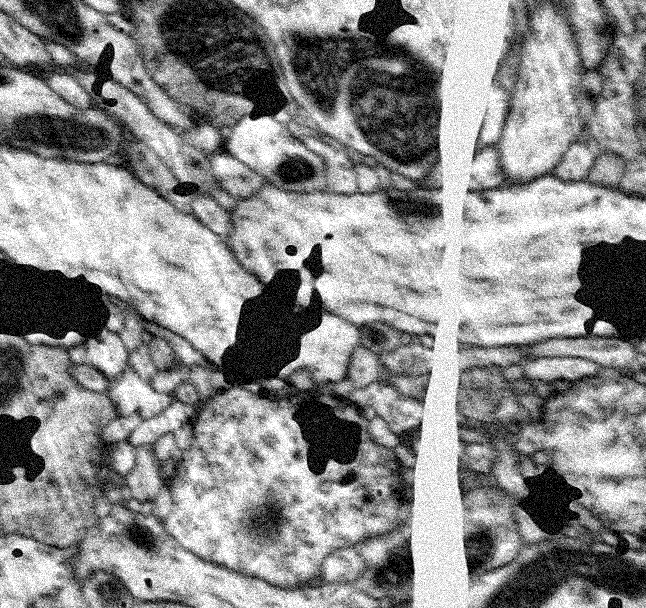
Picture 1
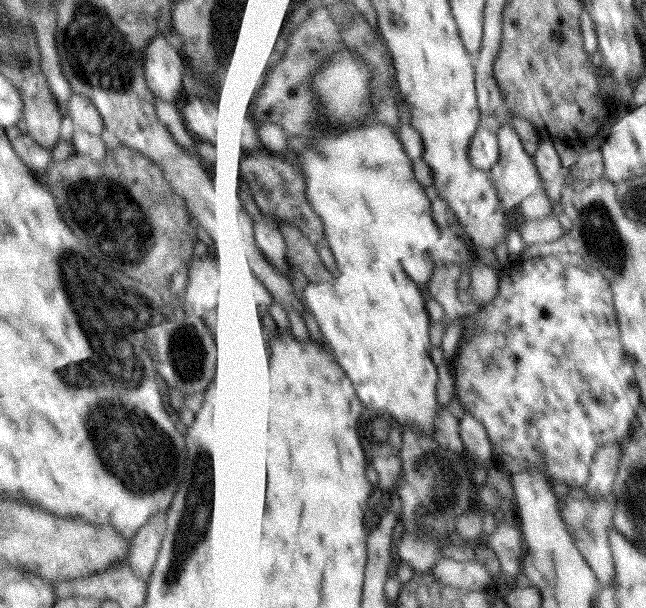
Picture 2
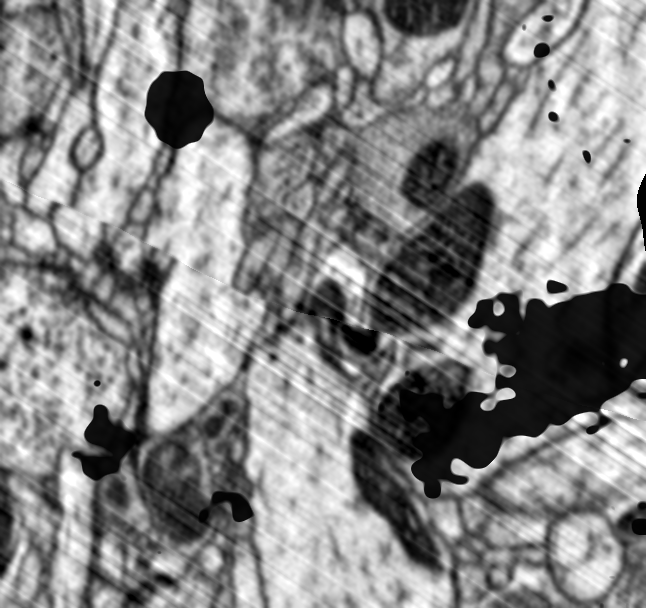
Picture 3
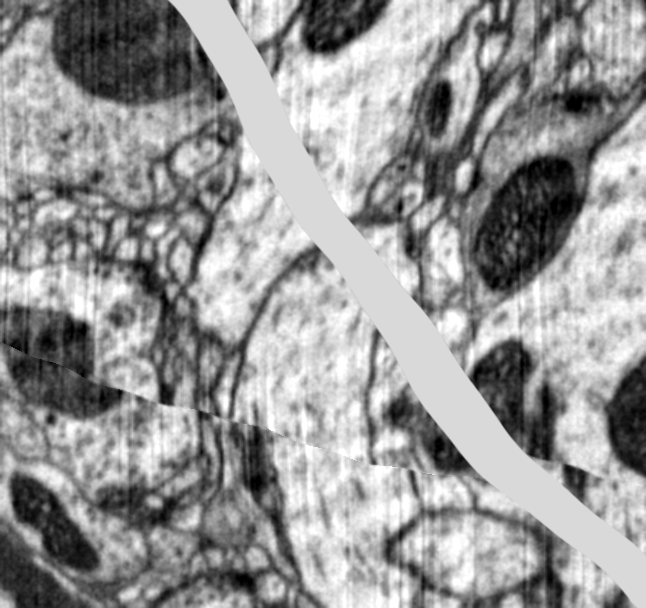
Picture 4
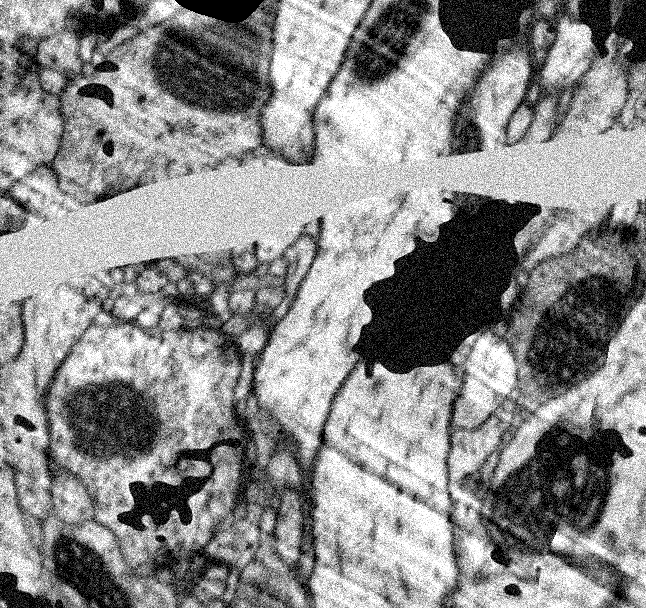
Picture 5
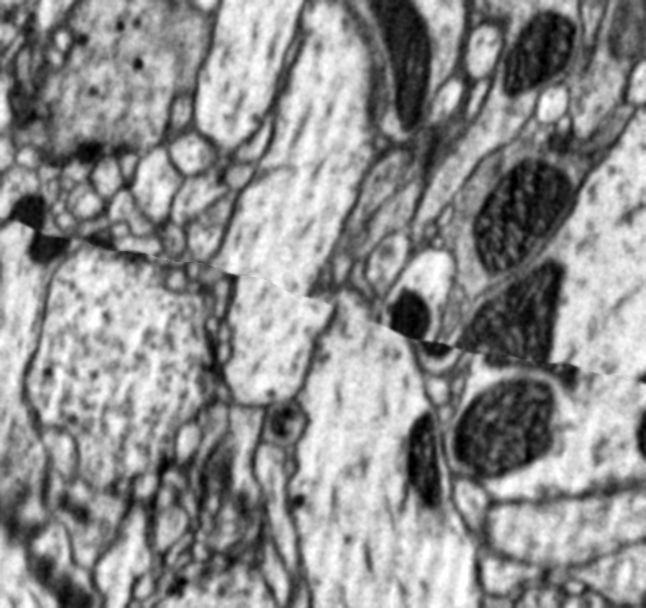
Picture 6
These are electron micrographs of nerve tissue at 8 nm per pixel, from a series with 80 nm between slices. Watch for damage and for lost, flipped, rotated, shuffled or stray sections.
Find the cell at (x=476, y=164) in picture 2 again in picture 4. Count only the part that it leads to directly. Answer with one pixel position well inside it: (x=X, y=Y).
(x=193, y=157)

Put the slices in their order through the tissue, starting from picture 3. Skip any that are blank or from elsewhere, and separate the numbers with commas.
3, 2, 6, 1, 5, 4

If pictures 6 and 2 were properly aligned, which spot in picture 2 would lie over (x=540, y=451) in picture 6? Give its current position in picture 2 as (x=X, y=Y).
(x=95, y=468)

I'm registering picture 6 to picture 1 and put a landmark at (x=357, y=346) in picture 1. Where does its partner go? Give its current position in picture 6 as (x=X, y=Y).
(x=273, y=404)

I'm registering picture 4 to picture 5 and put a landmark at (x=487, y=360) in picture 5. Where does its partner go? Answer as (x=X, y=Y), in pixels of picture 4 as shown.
(x=436, y=253)

